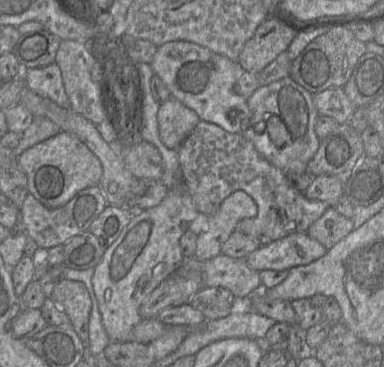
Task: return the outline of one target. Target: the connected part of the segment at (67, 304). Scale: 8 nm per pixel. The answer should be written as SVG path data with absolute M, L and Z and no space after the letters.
M62 279L47 289L47 297L68 316L74 332L87 345L91 299L85 284Z

